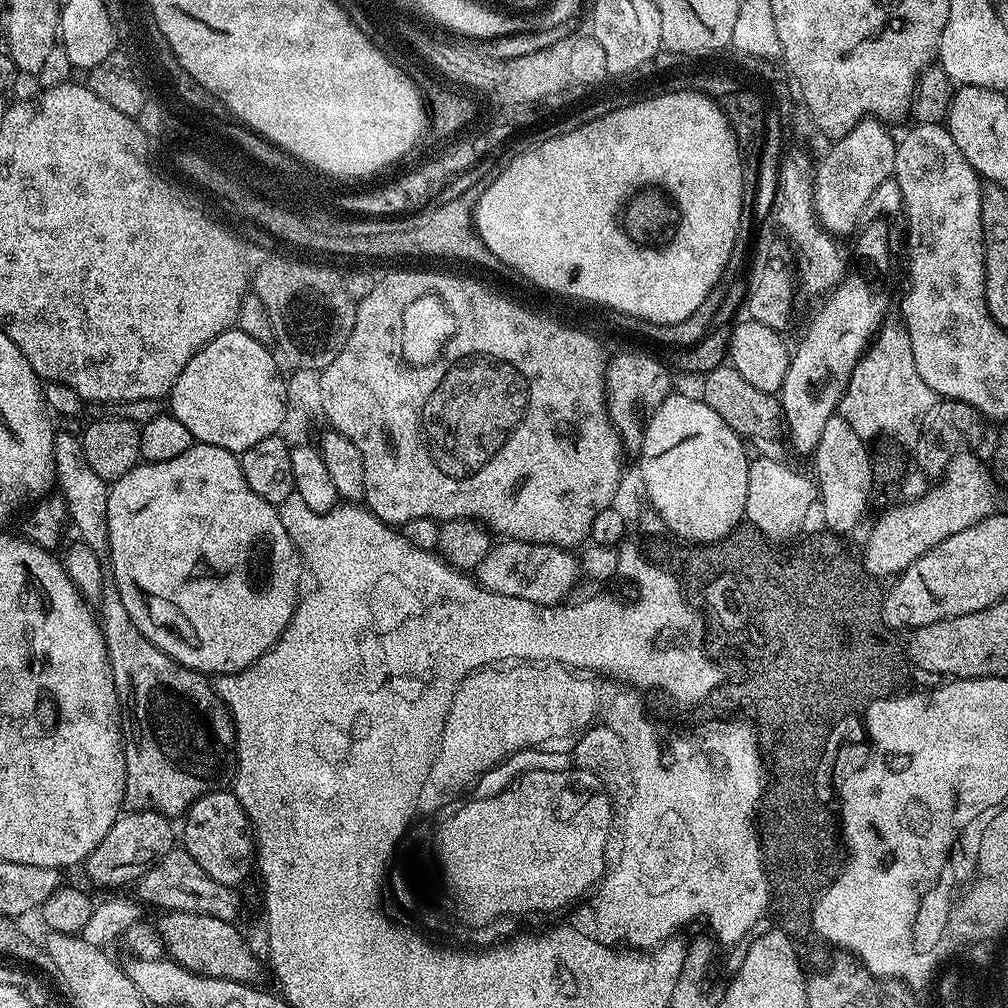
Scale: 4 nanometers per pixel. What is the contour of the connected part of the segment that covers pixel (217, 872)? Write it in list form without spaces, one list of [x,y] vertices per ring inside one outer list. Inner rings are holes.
[[[221,790],[208,792],[195,800],[182,817],[184,823],[184,840],[182,847],[206,870],[214,882],[222,882],[233,886],[253,875],[256,842],[252,835],[252,825],[248,822],[246,810],[238,802],[235,791]]]

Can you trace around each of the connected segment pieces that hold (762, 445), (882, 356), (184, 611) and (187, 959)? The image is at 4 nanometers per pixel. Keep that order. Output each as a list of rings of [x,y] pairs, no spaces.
[[[721,366],[712,372],[703,373],[704,393],[702,399],[730,430],[734,430],[740,439],[750,442],[757,448],[761,457],[783,457],[784,448],[786,452],[786,425],[784,422],[784,409],[780,407],[779,399],[771,392],[763,392],[750,386],[742,374],[731,366]]]
[[[889,315],[880,325],[868,351],[861,356],[850,374],[850,382],[840,399],[838,414],[850,422],[850,430],[858,436],[872,435],[877,432],[880,438],[886,438],[889,432],[896,432],[896,376],[900,384],[908,380],[908,388],[922,388],[922,378],[916,380],[918,366],[914,366],[914,354],[910,350],[910,334],[899,315]]]
[[[194,442],[186,450],[186,454],[178,454],[178,458],[153,464],[141,462],[134,470],[130,470],[130,474],[122,474],[122,478],[111,481],[108,490],[108,537],[112,573],[116,579],[118,594],[122,598],[122,606],[126,606],[126,614],[130,614],[134,626],[138,626],[138,630],[142,630],[142,634],[146,634],[146,638],[150,638],[154,646],[170,654],[170,658],[182,662],[182,666],[193,668],[195,672],[223,674],[246,670],[276,644],[276,639],[284,632],[296,612],[296,591],[300,588],[300,572],[302,573],[298,553],[290,534],[286,534],[286,526],[282,526],[277,505],[266,502],[266,498],[258,498],[258,494],[250,490],[250,482],[246,482],[235,452]]]
[[[169,911],[158,923],[158,931],[164,943],[165,953],[176,963],[189,968],[198,976],[237,980],[252,984],[260,972],[260,964],[254,953],[248,949],[244,936],[231,920],[210,918],[206,914]]]

